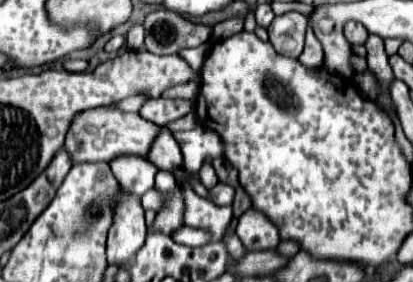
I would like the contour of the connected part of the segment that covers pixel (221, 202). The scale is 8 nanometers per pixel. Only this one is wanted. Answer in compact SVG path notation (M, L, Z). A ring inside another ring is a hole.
M219 182L217 186L213 186L211 192L215 194L213 200L217 202L217 206L227 206L227 204L231 204L231 202L233 202L233 196L235 196L235 190L233 190L231 186L227 186L227 184L221 184L221 182Z

